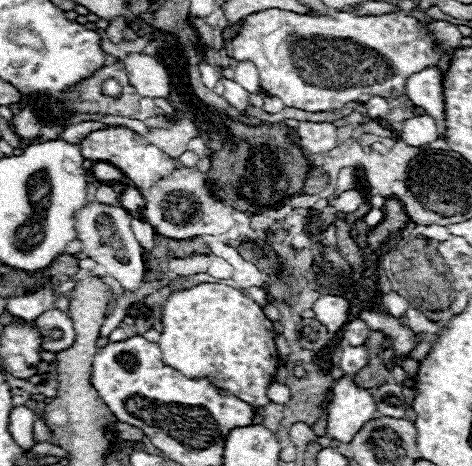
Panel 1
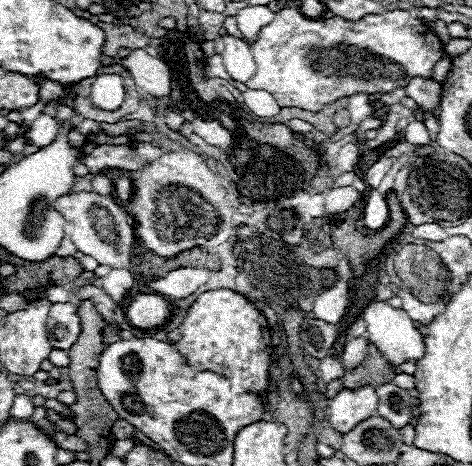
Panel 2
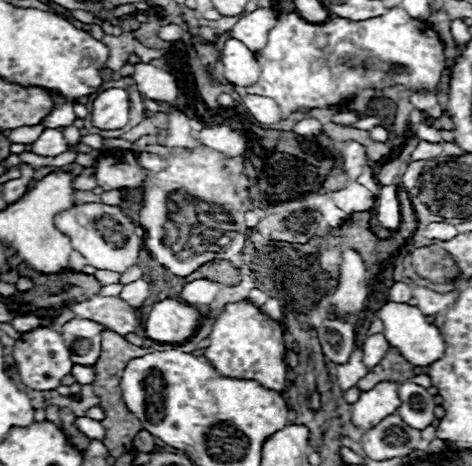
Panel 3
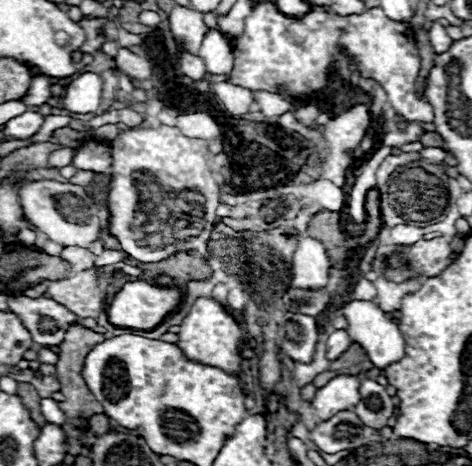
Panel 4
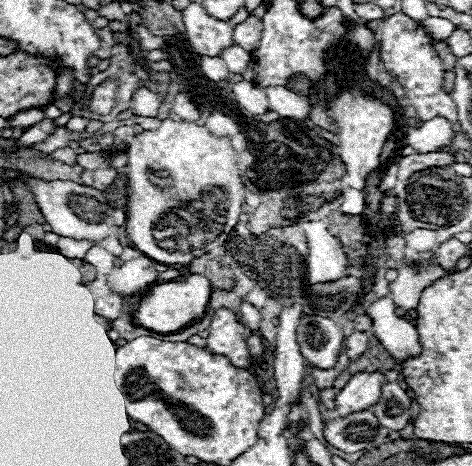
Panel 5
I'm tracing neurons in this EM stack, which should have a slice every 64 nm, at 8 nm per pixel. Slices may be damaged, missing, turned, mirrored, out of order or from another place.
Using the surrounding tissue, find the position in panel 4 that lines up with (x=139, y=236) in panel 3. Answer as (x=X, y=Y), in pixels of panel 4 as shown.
(x=106, y=220)

